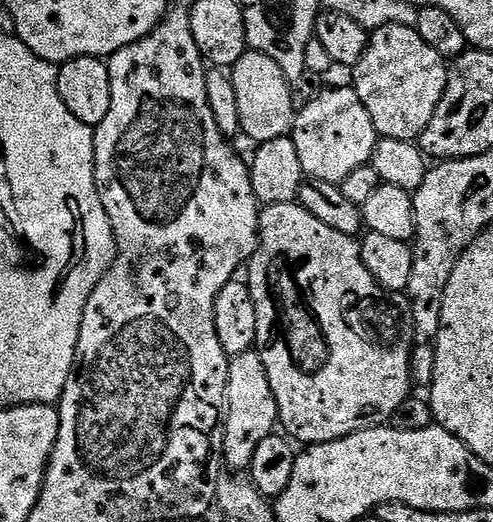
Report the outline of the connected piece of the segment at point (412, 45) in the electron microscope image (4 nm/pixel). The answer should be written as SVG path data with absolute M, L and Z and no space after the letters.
M401 25L371 30L362 59L354 66L354 88L362 107L370 111L380 137L416 141L434 119L434 107L446 91L449 62L418 35L418 31Z

